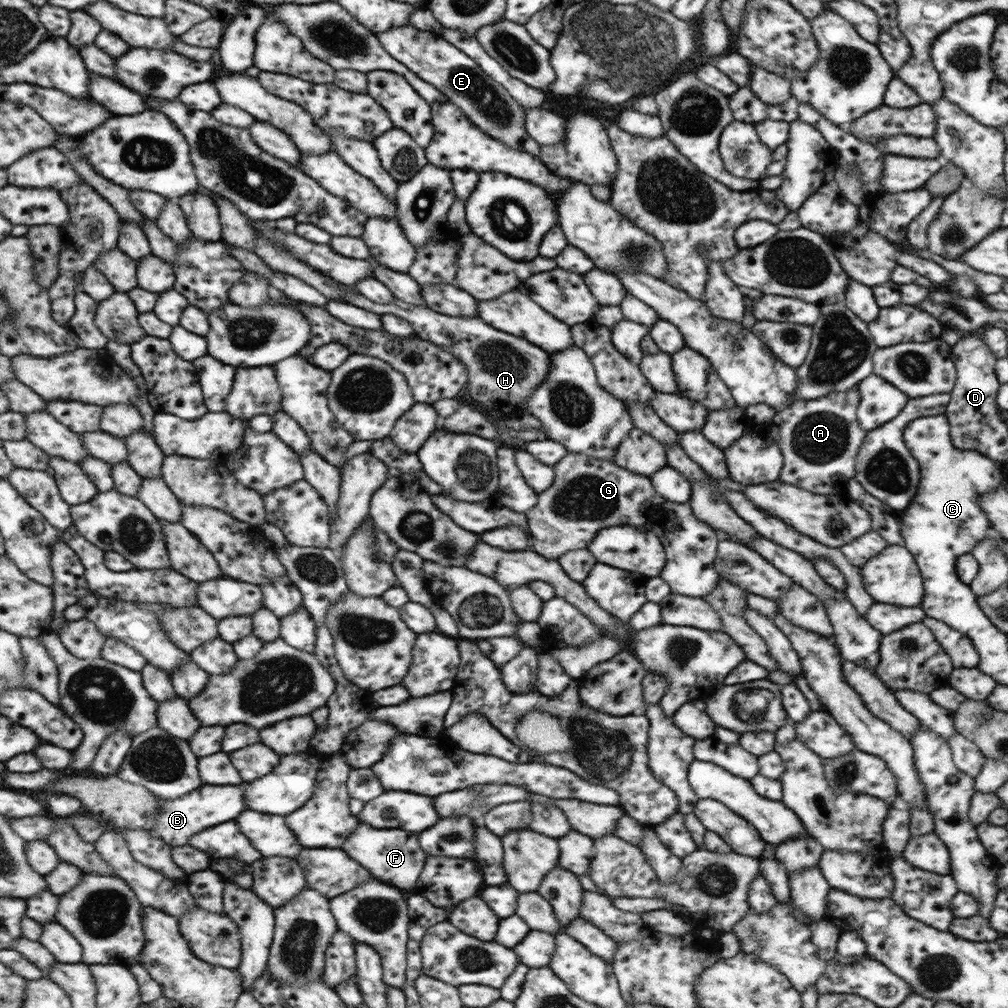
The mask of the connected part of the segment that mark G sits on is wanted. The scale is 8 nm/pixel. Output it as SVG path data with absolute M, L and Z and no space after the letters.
M580 453L568 455L553 466L553 483L538 494L537 503L525 515L532 540L528 550L541 554L548 560L558 560L565 552L586 549L597 538L599 530L610 526L642 526L648 524L648 512L665 501L651 485L651 477L630 472L610 460L592 459Z

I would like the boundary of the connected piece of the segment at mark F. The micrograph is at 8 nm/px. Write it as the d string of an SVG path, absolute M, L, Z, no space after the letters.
M358 823L352 836L348 836L340 845L350 858L354 858L358 864L368 868L375 878L392 884L394 887L408 892L418 882L418 876L422 872L426 854L418 846L418 836L412 836L404 830L378 830L369 824Z

